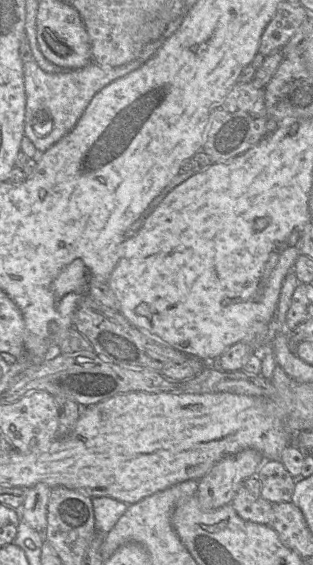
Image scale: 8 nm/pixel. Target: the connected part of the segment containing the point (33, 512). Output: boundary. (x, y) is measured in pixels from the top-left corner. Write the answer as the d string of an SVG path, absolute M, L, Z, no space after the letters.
M38 483L26 490L26 498L21 507L21 518L37 532L44 533L47 527L47 507L51 488Z

